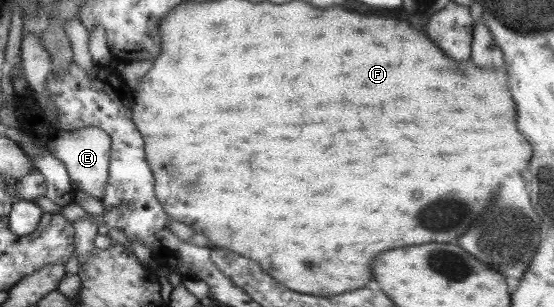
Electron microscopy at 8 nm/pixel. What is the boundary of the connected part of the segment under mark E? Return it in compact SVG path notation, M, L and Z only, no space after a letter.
M86 127L72 132L57 132L46 141L46 147L66 168L74 189L100 201L102 188L108 180L110 138L95 127Z

